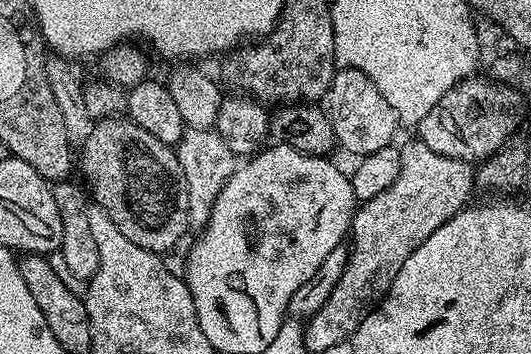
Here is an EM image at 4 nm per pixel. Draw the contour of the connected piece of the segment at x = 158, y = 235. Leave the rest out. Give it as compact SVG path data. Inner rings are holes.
M116 115L96 120L92 124L91 134L86 145L82 146L81 153L84 153L83 165L87 168L85 185L90 198L94 204L103 208L113 223L117 223L125 239L137 243L137 247L145 247L151 253L163 255L166 249L173 248L189 233L189 195L185 183L187 173L179 162L178 152L172 146L149 135L145 127L137 127L135 121Z

